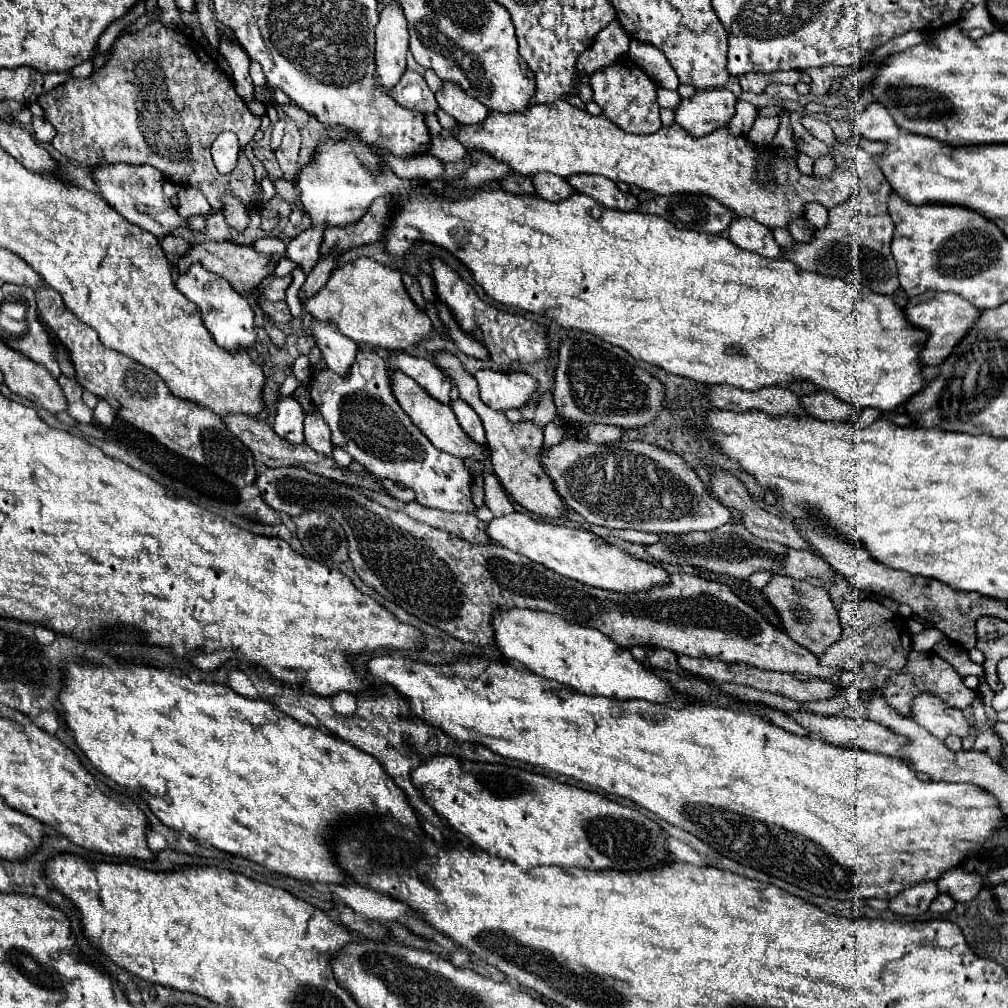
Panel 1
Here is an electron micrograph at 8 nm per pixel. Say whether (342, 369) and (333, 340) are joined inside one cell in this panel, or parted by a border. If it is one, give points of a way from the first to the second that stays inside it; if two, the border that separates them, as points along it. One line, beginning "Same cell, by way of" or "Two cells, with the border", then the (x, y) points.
Same cell, by way of (343, 363)

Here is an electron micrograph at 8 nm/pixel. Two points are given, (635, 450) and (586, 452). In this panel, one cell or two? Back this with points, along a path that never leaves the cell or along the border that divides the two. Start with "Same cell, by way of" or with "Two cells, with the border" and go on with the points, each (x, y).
Same cell, by way of (634, 453), (603, 449)

